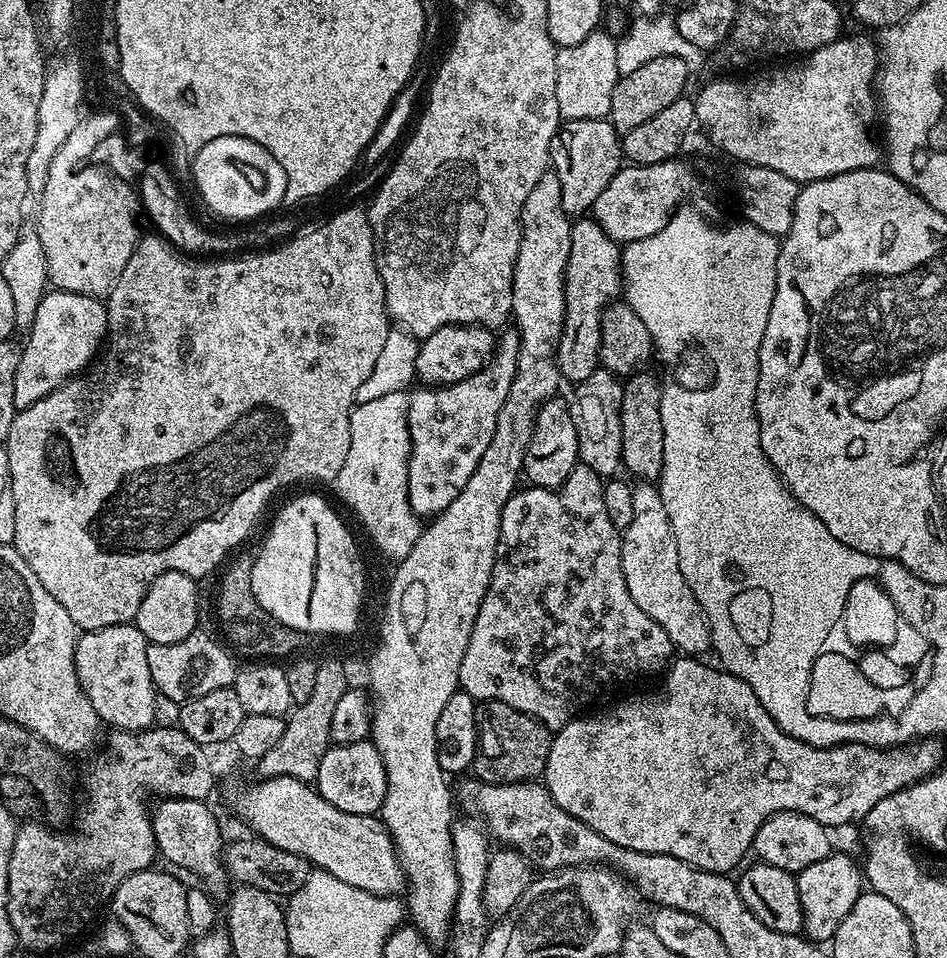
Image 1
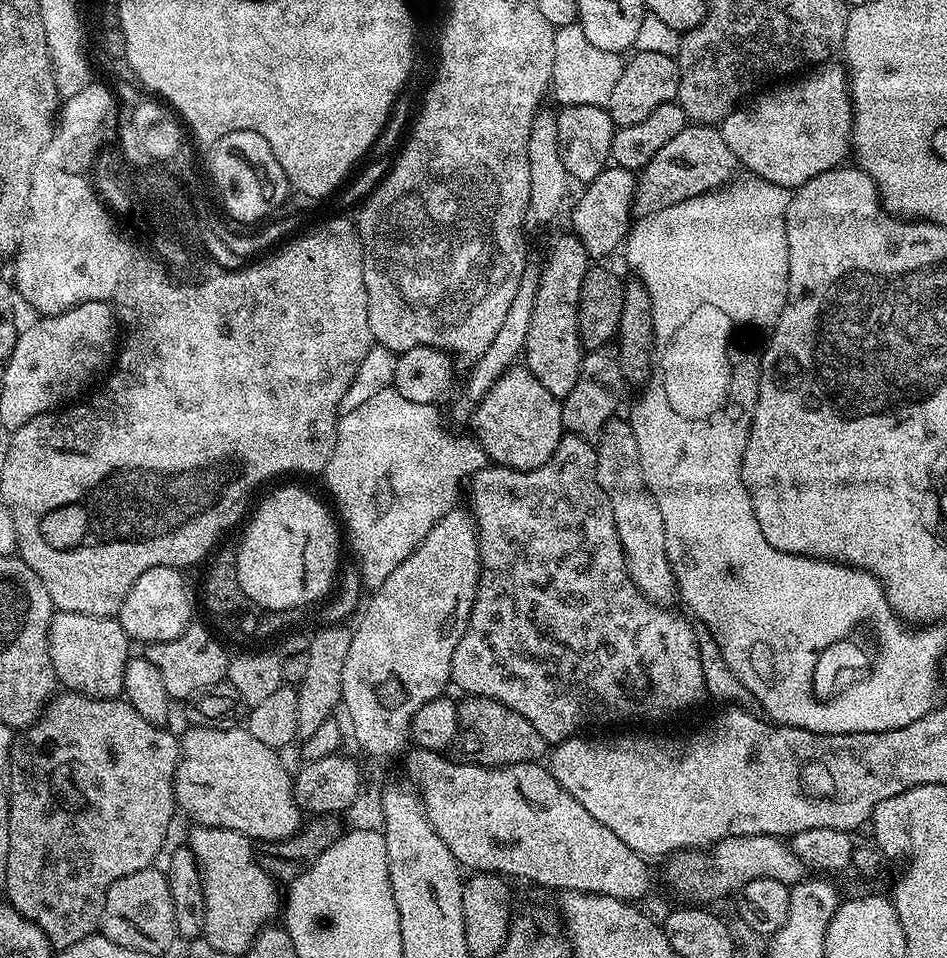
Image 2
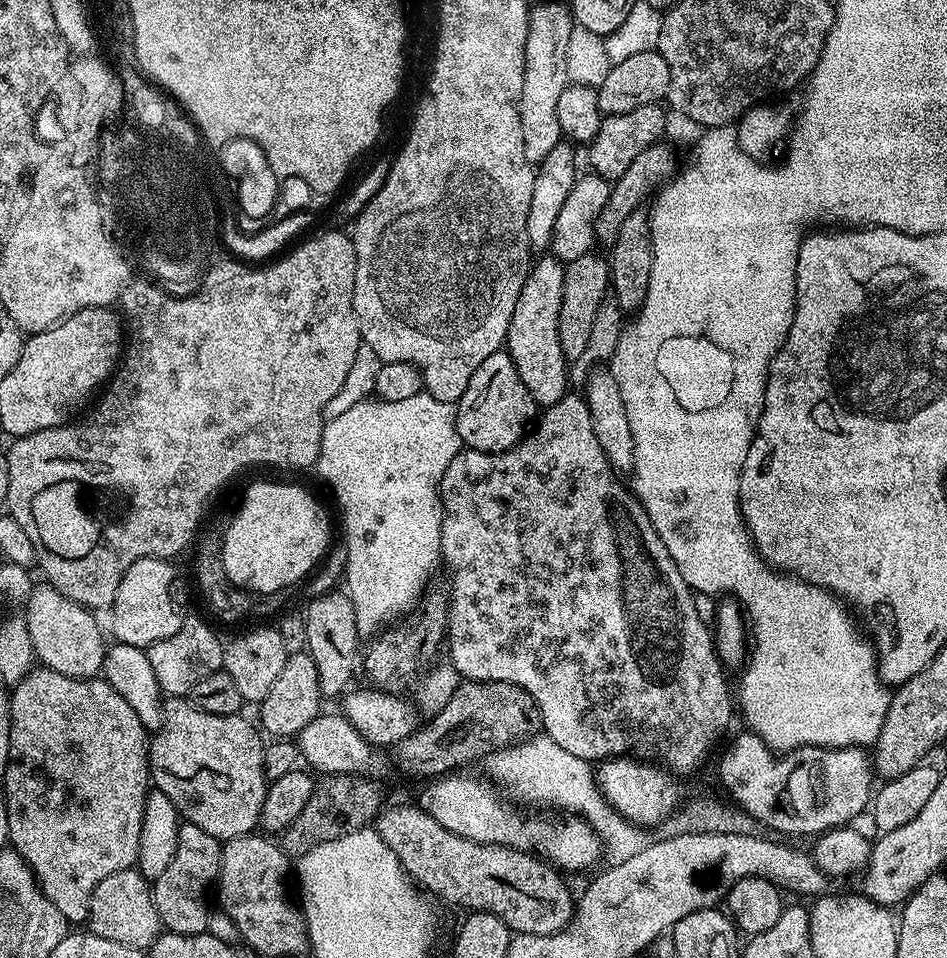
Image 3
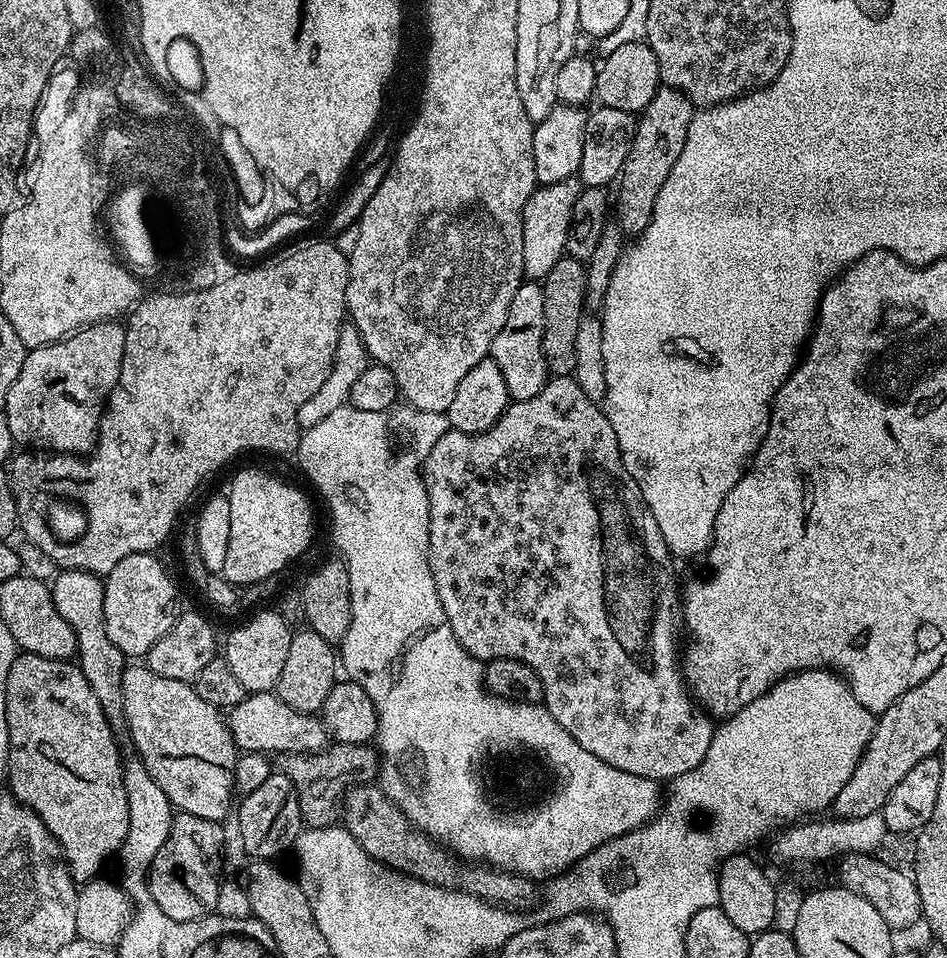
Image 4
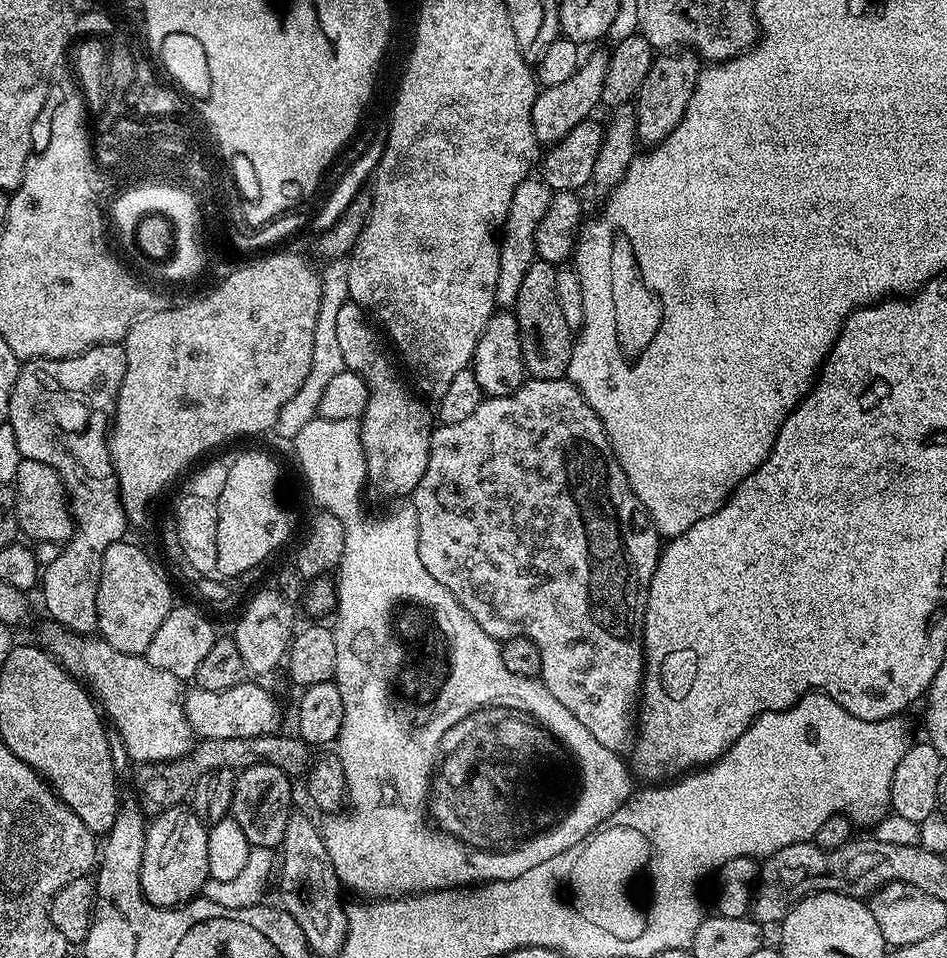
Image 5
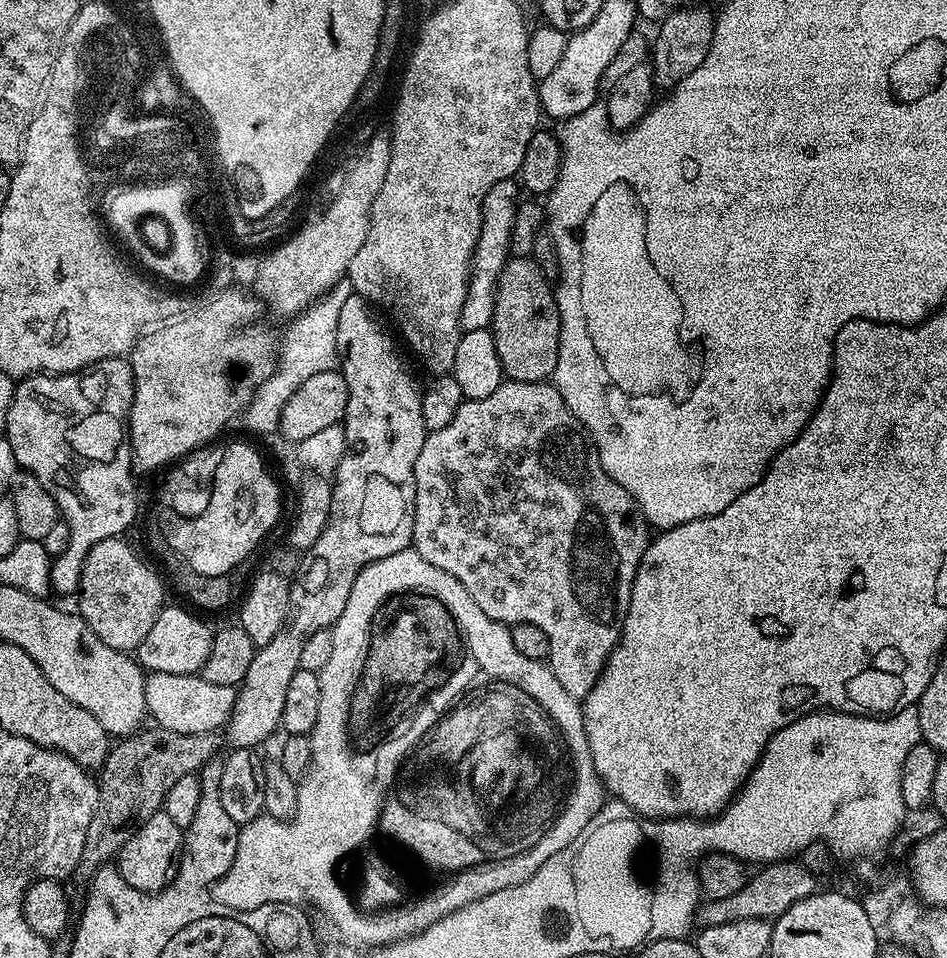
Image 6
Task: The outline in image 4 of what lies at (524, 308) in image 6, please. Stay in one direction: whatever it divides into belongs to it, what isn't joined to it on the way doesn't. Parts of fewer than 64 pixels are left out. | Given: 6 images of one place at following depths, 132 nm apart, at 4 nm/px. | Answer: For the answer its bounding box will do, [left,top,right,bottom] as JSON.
[542,255,588,376]

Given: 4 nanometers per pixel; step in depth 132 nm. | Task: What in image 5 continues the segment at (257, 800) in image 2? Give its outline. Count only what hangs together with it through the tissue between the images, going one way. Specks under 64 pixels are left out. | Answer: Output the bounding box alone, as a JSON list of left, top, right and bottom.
[39,622,194,764]

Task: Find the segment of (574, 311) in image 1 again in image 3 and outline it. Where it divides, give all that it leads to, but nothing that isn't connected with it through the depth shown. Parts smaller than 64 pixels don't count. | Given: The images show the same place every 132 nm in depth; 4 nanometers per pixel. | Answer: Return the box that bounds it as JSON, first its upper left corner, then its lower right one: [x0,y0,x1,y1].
[506,254,570,409]

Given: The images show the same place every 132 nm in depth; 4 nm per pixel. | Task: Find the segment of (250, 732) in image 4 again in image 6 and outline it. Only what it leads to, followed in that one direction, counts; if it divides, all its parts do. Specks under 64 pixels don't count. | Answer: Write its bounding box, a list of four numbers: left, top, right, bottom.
[144,673,236,734]

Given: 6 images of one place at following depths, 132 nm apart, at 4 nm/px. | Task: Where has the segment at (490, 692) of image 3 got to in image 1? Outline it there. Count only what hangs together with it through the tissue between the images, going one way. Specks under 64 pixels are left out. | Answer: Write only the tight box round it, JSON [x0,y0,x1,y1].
[471,700,552,784]

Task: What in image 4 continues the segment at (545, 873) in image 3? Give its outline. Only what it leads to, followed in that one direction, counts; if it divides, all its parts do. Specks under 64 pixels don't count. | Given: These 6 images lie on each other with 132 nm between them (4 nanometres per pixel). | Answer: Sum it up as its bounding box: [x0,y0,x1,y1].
[340,783,538,910]

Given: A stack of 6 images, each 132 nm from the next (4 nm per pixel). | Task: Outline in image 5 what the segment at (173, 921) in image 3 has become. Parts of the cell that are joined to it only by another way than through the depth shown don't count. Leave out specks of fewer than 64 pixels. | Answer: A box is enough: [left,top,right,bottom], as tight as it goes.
[140,806,210,908]

